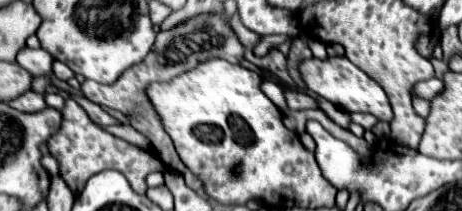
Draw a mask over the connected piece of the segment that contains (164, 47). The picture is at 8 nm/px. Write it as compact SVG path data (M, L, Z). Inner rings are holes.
M203 16L203 20L189 20L187 24L181 24L179 28L173 28L173 30L167 30L167 32L161 30L157 34L157 40L155 40L153 48L157 48L157 50L151 50L145 56L143 62L127 68L127 72L123 72L123 76L119 76L119 80L115 84L105 86L105 84L99 84L95 80L85 80L81 84L81 90L95 104L105 104L109 108L117 108L121 112L131 114L133 116L133 126L151 140L151 144L153 144L157 156L163 160L163 164L167 168L173 168L179 174L183 174L187 186L193 188L195 192L203 194L201 178L195 176L181 162L181 158L179 158L169 134L163 128L163 122L161 122L159 114L155 112L155 108L153 108L153 104L151 104L151 100L147 96L147 86L151 82L171 82L179 74L193 70L199 62L209 60L209 58L223 58L227 62L241 62L243 46L239 44L235 32L231 32L231 28L227 28L227 24L223 24L223 20L211 20L211 16Z

